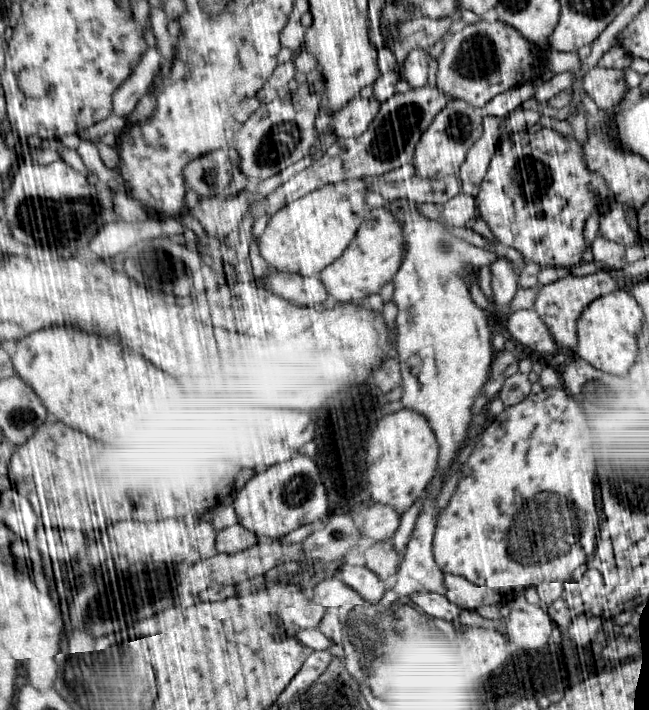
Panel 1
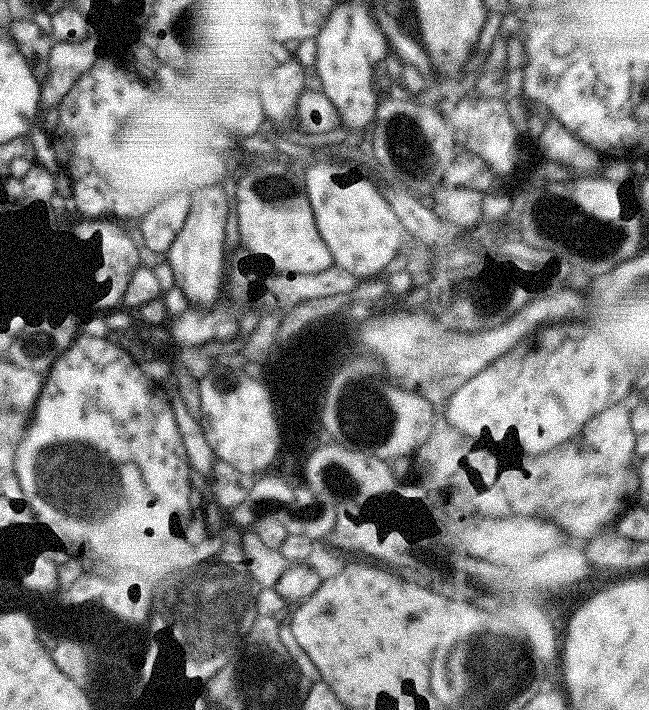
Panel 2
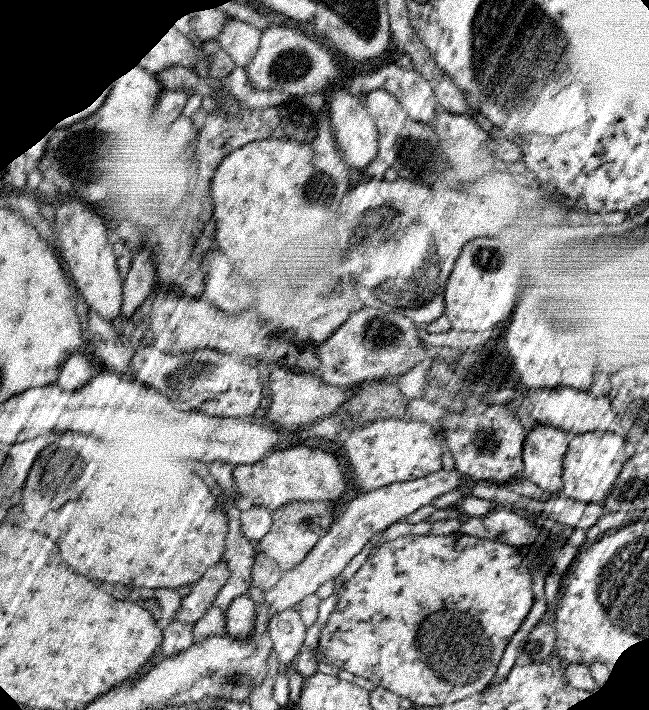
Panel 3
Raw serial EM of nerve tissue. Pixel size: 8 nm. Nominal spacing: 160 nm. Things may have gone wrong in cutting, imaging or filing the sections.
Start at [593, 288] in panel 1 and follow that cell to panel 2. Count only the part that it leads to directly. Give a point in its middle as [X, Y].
[114, 258]

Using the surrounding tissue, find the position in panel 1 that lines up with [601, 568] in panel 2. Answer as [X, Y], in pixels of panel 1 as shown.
[48, 555]

